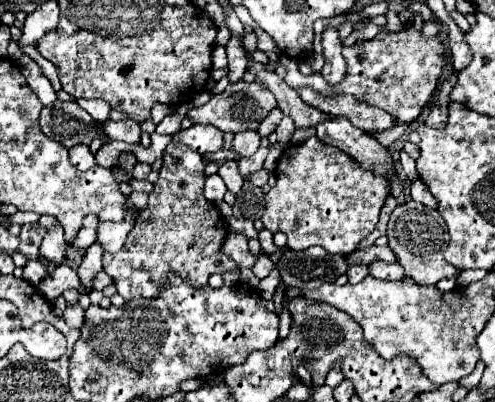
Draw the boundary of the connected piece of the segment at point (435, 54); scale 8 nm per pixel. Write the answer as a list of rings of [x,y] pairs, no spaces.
[[[405,24],[399,32],[383,30],[373,40],[357,42],[349,48],[343,48],[343,56],[347,60],[347,74],[343,78],[343,88],[339,84],[327,84],[323,80],[321,72],[315,72],[304,76],[297,70],[295,60],[285,60],[285,54],[281,56],[281,64],[287,66],[287,78],[285,82],[291,88],[303,88],[307,84],[309,88],[315,88],[317,92],[323,92],[325,96],[341,96],[349,94],[357,100],[363,100],[365,104],[371,104],[373,108],[383,108],[385,112],[391,112],[395,116],[395,126],[409,126],[427,106],[429,98],[433,96],[439,76],[443,72],[443,66],[447,64],[447,50],[439,36],[425,38],[421,30],[413,28],[413,24]]]

